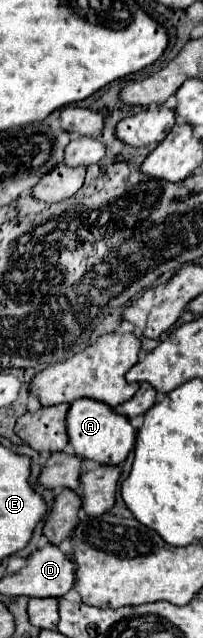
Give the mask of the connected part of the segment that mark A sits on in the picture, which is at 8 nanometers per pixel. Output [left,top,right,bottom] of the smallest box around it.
[67,397,137,465]

